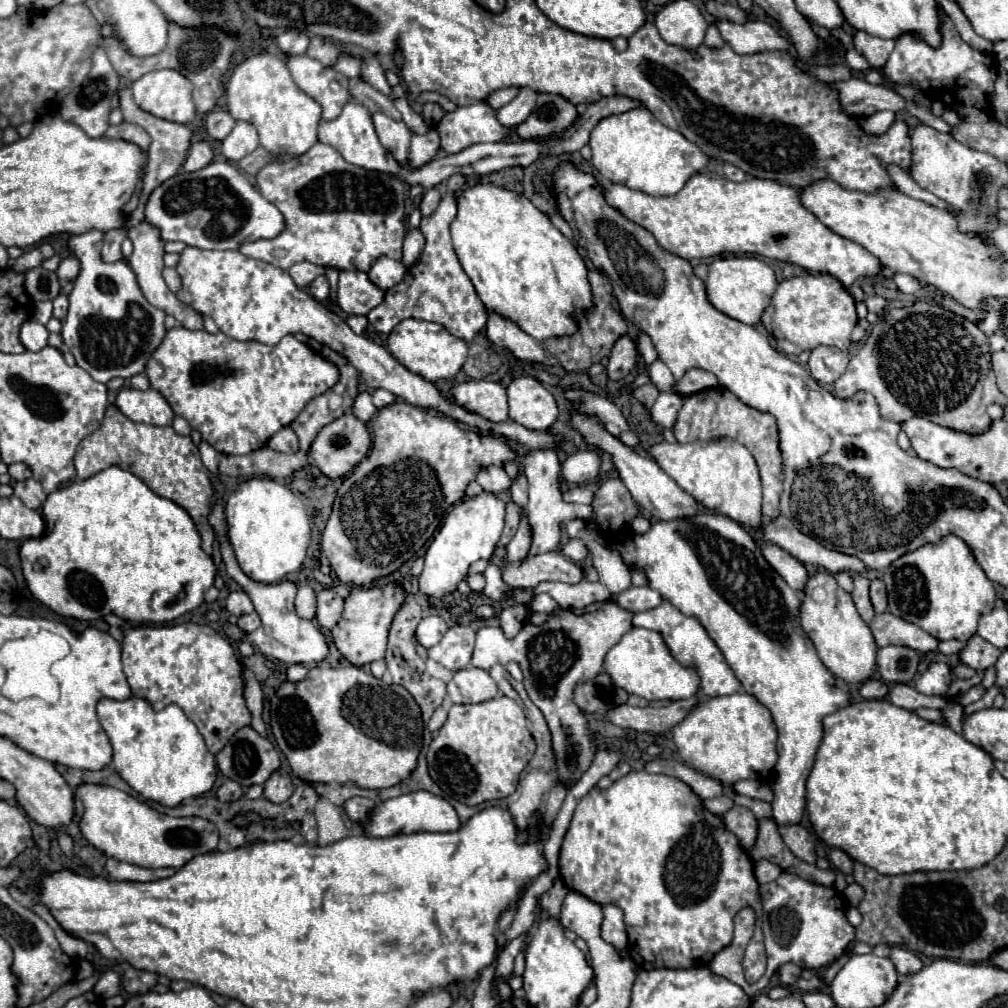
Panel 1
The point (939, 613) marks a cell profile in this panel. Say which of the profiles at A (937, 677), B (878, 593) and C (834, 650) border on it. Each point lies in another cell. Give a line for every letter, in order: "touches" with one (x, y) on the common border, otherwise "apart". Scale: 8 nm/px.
A: apart
B: touches (885, 591)
C: apart

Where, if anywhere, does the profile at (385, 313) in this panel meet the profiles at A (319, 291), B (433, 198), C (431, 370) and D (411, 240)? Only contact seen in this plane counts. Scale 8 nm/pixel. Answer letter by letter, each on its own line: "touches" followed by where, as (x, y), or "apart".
A: apart
B: touches (436, 207)
C: touches (434, 322)
D: touches (423, 246)

